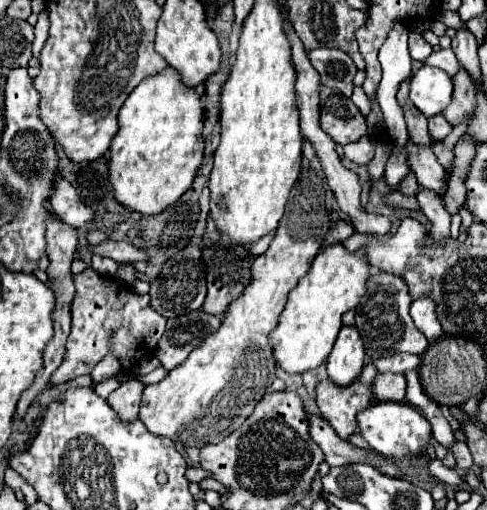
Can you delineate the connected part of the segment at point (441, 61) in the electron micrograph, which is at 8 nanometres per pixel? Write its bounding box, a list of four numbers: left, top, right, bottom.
[427,49,461,77]

